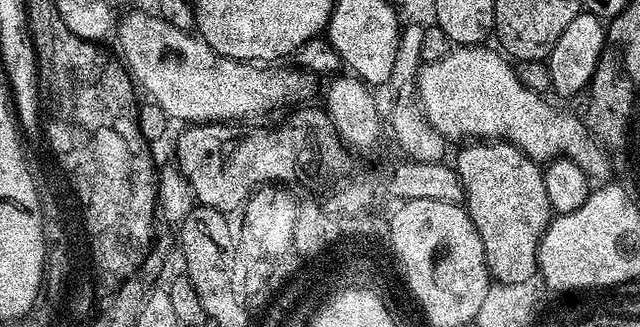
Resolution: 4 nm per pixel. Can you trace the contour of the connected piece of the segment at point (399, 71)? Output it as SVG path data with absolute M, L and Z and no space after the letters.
M411 24L402 29L399 34L399 49L397 50L397 58L395 59L395 65L393 66L393 80L397 85L403 84L399 88L399 93L395 96L395 105L391 108L391 124L389 120L389 128L395 131L395 140L397 143L403 147L403 152L408 161L414 162L416 164L437 164L444 159L443 151L449 148L448 141L444 140L443 135L437 131L434 126L427 120L426 114L423 113L423 106L420 97L417 95L416 80L419 75L419 70L423 64L423 59L421 58L421 38L423 37L424 25Z

